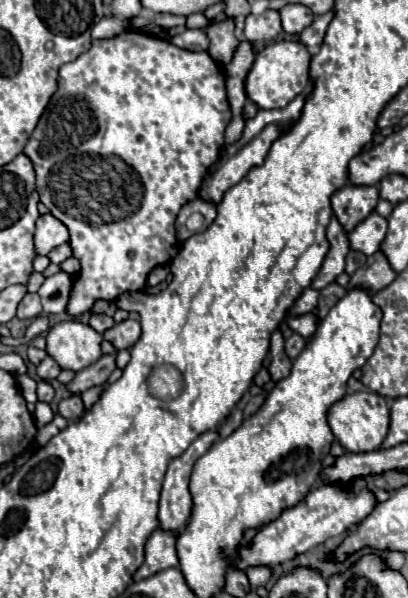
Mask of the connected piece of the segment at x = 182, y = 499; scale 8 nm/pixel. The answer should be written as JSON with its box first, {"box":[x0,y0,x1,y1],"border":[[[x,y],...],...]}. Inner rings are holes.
{"box":[158,431,218,531],"border":[[[216,431],[202,433],[180,457],[174,457],[170,461],[160,493],[160,511],[158,511],[160,529],[180,531],[188,523],[192,509],[192,497],[188,491],[190,473],[196,459],[208,451],[208,447],[214,443],[216,437],[218,437]]]}

